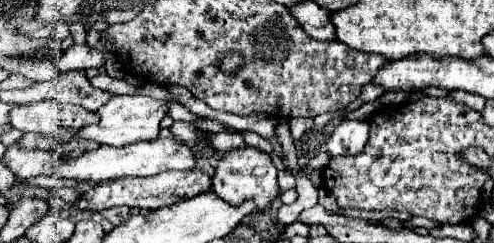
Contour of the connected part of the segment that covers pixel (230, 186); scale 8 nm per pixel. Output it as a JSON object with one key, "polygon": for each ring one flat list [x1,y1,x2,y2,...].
{"polygon":[[252,146,232,148,224,152,212,178,212,190,228,204,242,204,244,200,254,200,258,204,258,212,266,212,280,194,276,182,276,168,270,156]]}

